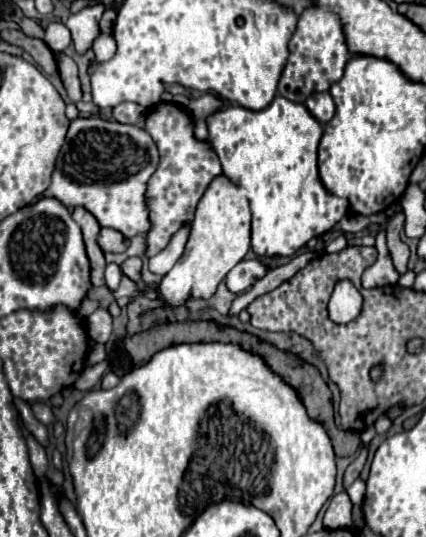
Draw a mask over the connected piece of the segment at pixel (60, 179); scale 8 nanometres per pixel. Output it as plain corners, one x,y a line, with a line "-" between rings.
76,117
70,121
66,143
60,149
52,171
50,187
32,203
42,197
54,197
66,207
88,209
102,227
116,229
126,237
144,235
150,229
144,193
156,167
158,149
142,127
122,125
100,117

